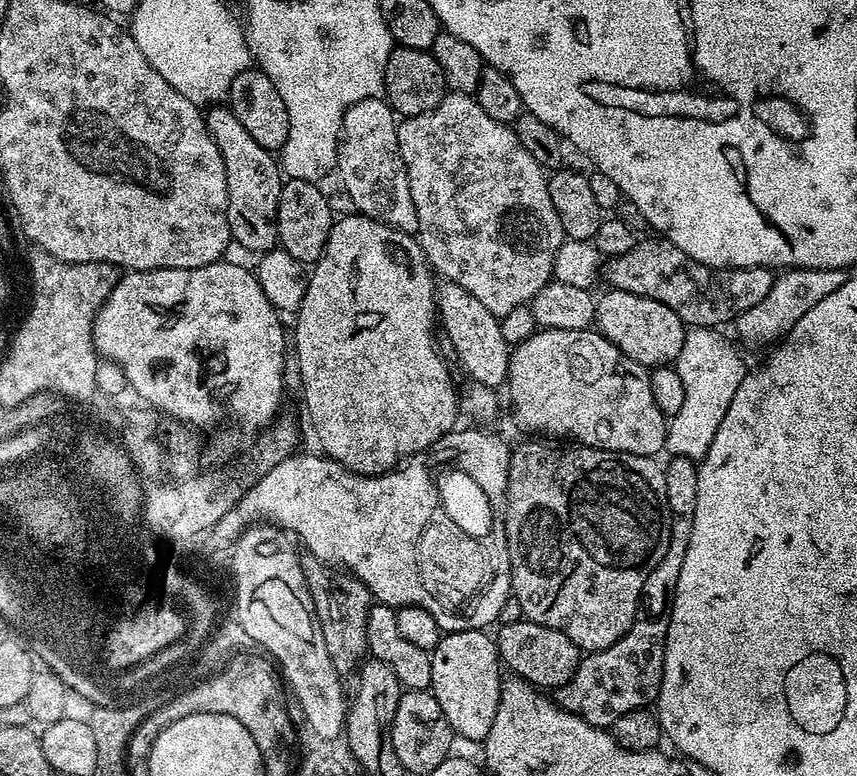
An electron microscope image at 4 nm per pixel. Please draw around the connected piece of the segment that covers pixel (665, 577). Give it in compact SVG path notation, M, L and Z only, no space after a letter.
M674 456L663 465L664 477L666 478L666 502L671 516L672 533L666 546L666 554L662 554L662 562L646 574L646 582L642 582L642 594L634 614L634 622L630 630L614 646L606 650L587 653L581 659L580 665L576 667L576 673L561 688L555 689L554 699L560 707L590 722L590 726L595 728L611 729L622 714L630 714L630 710L648 708L655 701L660 692L660 683L664 673L664 647L666 646L666 634L670 626L670 614L672 613L672 597L676 594L678 586L678 574L682 574L682 562L686 562L686 546L690 546L690 530L692 529L692 519L694 518L694 506L698 502L698 472L697 461L685 456Z

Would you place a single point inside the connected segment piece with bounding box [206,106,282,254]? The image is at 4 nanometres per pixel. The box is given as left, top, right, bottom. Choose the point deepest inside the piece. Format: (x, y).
(253, 201)

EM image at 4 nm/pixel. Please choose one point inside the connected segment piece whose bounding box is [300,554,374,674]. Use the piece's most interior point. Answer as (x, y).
(341, 601)

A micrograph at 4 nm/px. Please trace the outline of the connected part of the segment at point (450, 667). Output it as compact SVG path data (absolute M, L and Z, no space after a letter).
M470 626L464 632L449 632L441 635L440 641L432 649L432 697L442 706L446 722L453 733L464 740L482 742L494 726L494 714L498 714L498 698L502 683L502 661L496 651L496 642L491 635L475 632Z

